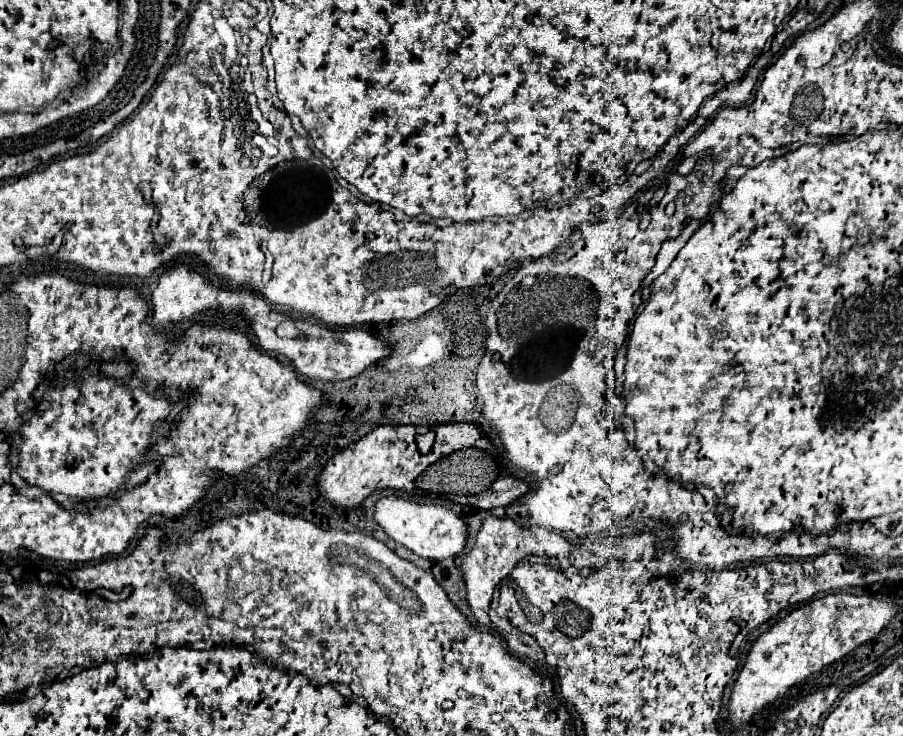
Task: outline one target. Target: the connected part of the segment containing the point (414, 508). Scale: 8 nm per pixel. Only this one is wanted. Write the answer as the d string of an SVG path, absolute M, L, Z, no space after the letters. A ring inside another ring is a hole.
M391 494L391 496L379 498L373 508L375 508L373 520L389 534L389 538L403 544L417 556L423 556L429 560L443 560L443 558L457 556L467 544L465 522L455 512L451 512L441 504L417 504Z

